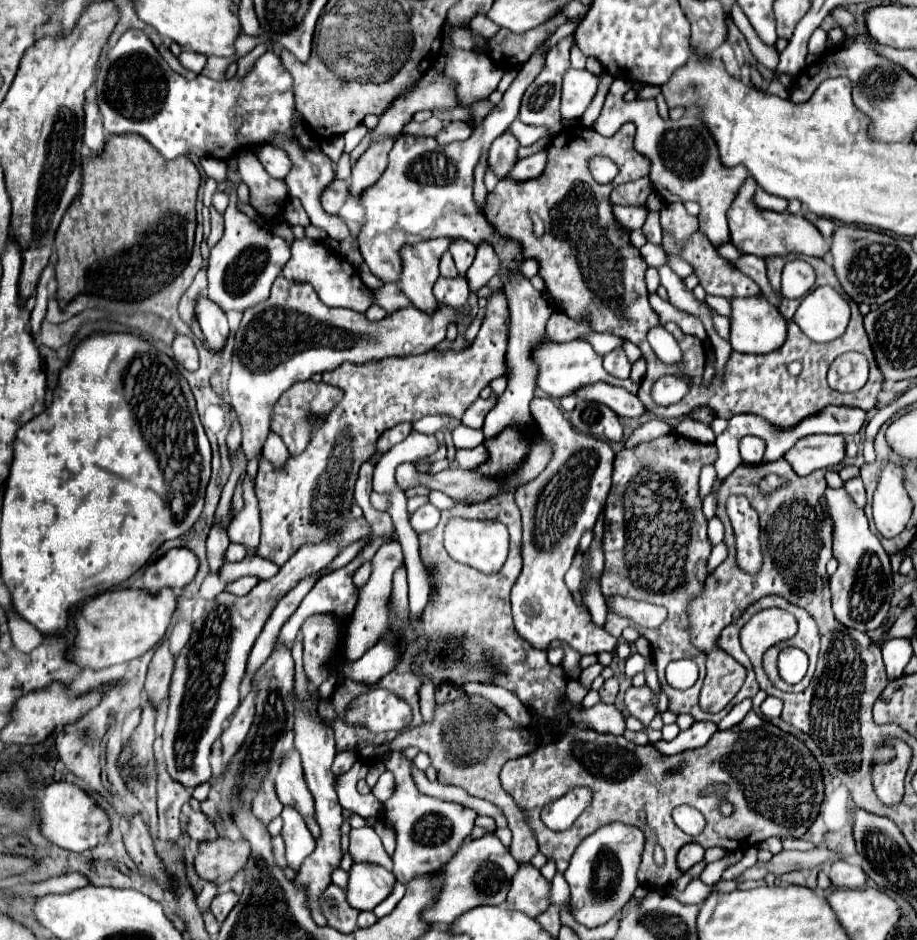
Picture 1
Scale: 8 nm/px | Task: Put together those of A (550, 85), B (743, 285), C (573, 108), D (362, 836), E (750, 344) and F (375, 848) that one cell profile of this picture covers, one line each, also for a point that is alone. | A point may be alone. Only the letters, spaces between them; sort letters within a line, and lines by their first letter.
A
B
C
D F
E

